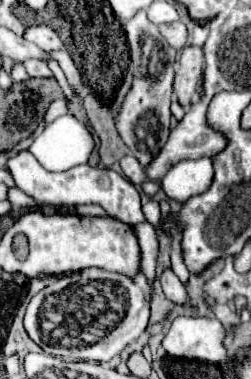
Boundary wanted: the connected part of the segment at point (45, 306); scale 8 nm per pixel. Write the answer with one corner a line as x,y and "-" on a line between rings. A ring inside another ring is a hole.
85,268
53,280
31,298
25,312
25,330
45,352
63,360
107,362
147,330
149,314
151,284
143,272
131,278
101,268

